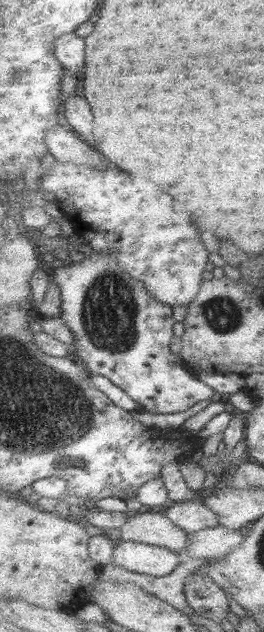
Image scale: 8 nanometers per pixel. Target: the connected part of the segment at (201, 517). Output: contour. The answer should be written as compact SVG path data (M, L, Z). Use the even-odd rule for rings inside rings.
M201 497L174 503L164 513L187 533L219 526L219 514L207 507Z

